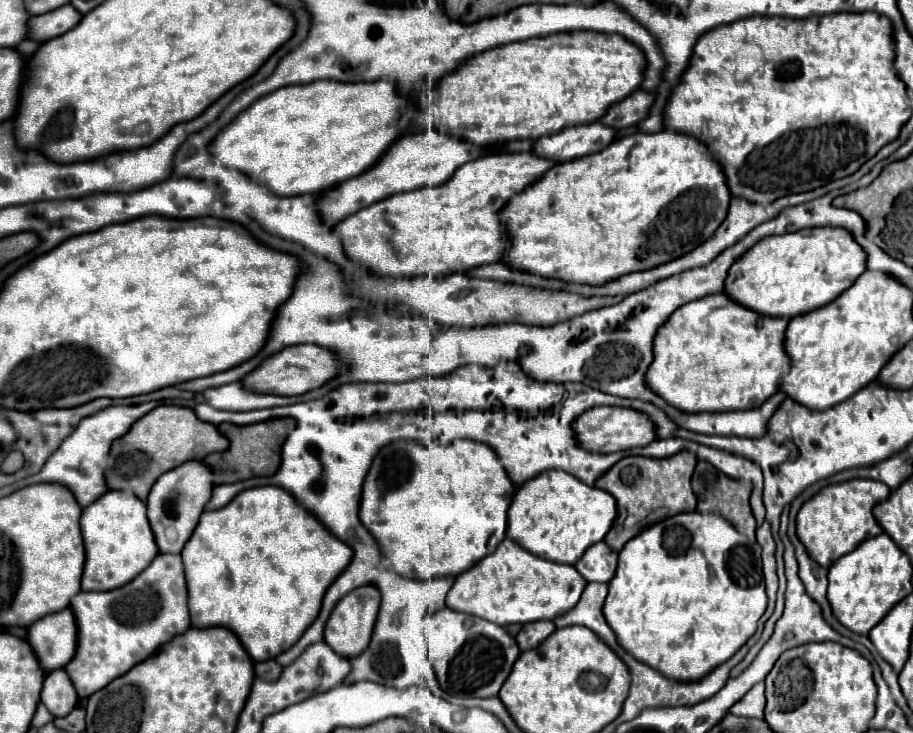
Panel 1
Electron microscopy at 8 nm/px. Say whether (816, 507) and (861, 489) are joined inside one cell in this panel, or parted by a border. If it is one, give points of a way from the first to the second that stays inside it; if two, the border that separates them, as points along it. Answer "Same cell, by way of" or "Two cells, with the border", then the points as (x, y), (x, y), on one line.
Same cell, by way of (828, 492)

